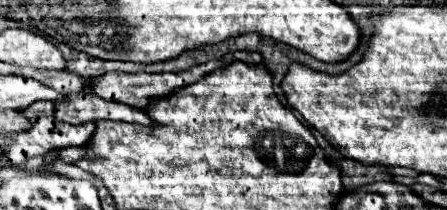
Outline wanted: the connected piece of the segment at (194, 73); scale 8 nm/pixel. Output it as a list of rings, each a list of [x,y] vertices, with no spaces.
[[[238,51],[238,53],[228,53],[224,55],[222,59],[212,59],[208,63],[200,63],[200,65],[194,65],[186,71],[180,71],[180,73],[118,73],[118,71],[110,71],[110,73],[104,73],[104,75],[98,75],[98,77],[92,77],[88,79],[84,91],[90,91],[90,93],[96,93],[108,101],[118,101],[118,103],[128,103],[130,107],[136,107],[136,109],[142,109],[146,107],[146,103],[150,99],[154,99],[156,95],[168,95],[170,91],[186,85],[186,83],[194,83],[198,81],[202,75],[218,69],[218,67],[224,67],[228,65],[232,59],[240,59],[240,61],[246,61],[246,63],[262,63],[262,55],[258,51]]]

